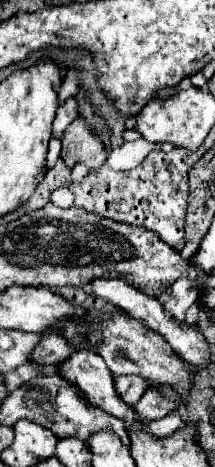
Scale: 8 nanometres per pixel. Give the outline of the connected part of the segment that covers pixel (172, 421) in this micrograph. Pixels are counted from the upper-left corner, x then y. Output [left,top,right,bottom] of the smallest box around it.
[144,411,182,437]

